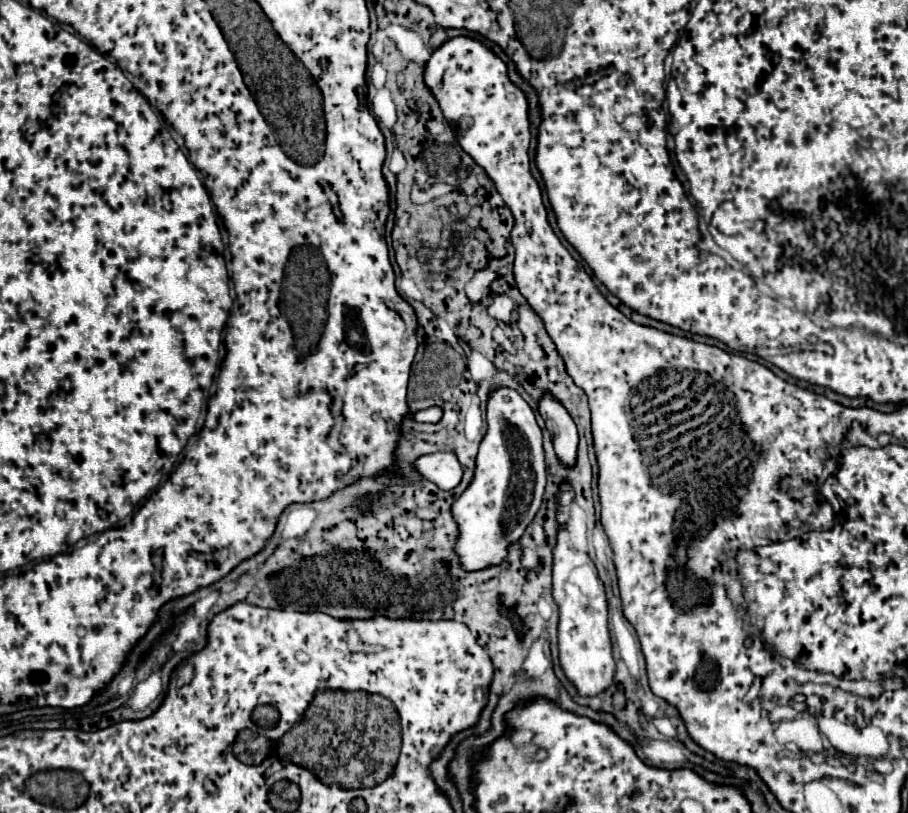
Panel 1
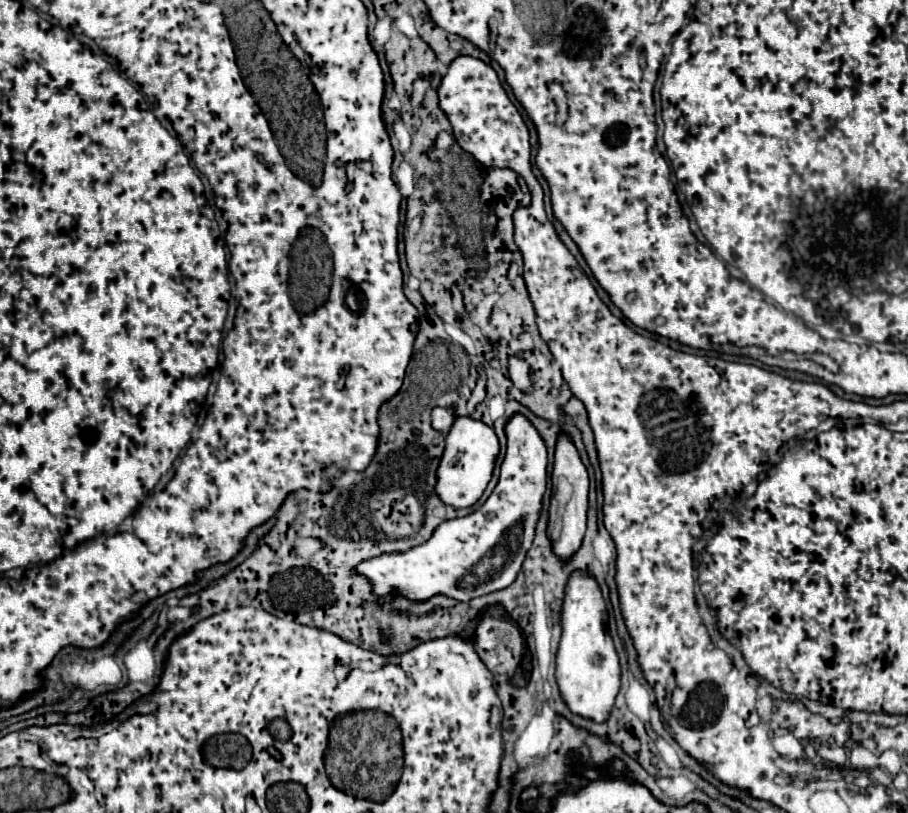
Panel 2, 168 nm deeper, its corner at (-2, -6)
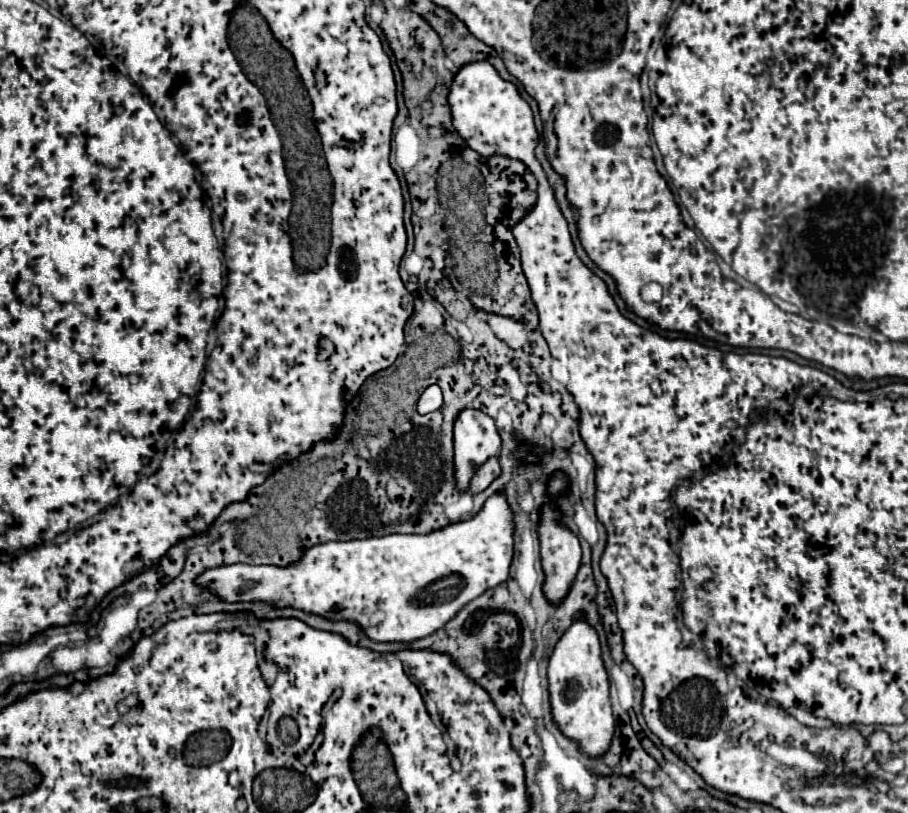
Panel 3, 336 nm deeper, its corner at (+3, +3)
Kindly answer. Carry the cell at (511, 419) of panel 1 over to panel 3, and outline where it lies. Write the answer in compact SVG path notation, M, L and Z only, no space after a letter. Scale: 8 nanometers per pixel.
M493 494L475 518L449 524L443 530L421 536L391 534L383 538L325 542L323 546L305 550L305 554L289 566L251 566L237 562L205 570L197 576L197 584L209 588L225 602L265 602L273 608L301 608L303 612L327 620L357 622L373 642L413 642L437 632L465 604L507 580L513 558L513 528L513 512L507 500L501 494Z

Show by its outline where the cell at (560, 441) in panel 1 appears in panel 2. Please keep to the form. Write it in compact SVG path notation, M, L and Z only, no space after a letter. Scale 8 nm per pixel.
M558 433L556 441L556 461L552 471L552 503L548 519L548 537L552 539L554 553L562 559L570 557L578 547L586 531L586 511L588 511L588 473L574 447L568 433Z

